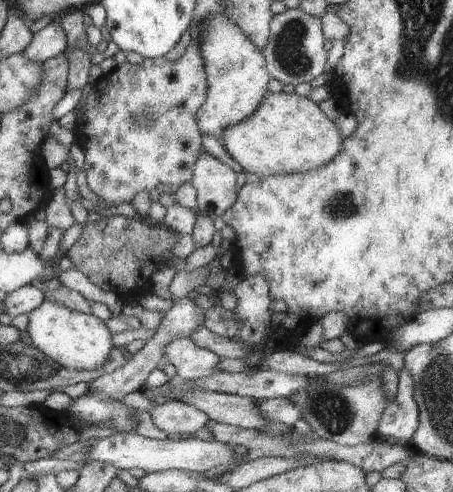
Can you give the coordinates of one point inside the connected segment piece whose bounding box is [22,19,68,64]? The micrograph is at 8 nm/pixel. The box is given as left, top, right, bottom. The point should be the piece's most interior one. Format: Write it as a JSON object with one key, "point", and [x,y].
{"point":[51,40]}

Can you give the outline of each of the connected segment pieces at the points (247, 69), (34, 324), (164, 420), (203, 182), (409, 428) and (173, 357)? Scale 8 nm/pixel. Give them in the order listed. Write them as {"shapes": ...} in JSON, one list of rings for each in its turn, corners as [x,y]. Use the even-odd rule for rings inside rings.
{"shapes":[[[[208,14],[204,18],[200,54],[204,58],[208,83],[206,102],[196,113],[201,134],[208,134],[220,140],[222,132],[250,118],[262,100],[269,93],[267,86],[271,76],[266,70],[262,49],[258,48],[244,31],[236,26],[226,15]]],[[[44,299],[38,308],[28,313],[26,331],[35,347],[64,368],[98,370],[104,366],[106,360],[110,360],[110,354],[114,349],[113,332],[108,329],[99,310],[85,314],[47,299]]],[[[178,401],[156,403],[149,411],[154,424],[168,434],[194,435],[209,419],[208,414]]],[[[206,151],[198,154],[193,171],[191,183],[197,192],[199,214],[218,220],[238,198],[236,172]]],[[[402,368],[398,374],[397,393],[380,416],[377,437],[410,442],[420,424],[418,405],[414,400],[412,376]]],[[[174,338],[164,348],[164,363],[172,363],[178,375],[186,380],[214,376],[220,370],[214,366],[222,360],[215,352],[201,349],[191,338]]]]}

